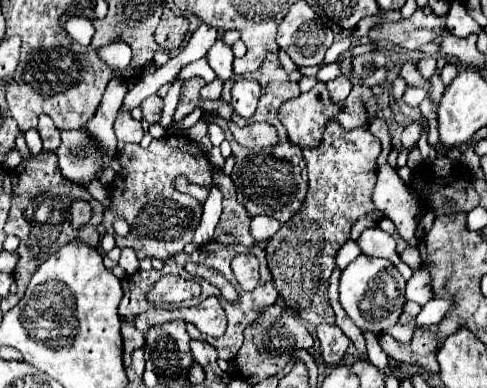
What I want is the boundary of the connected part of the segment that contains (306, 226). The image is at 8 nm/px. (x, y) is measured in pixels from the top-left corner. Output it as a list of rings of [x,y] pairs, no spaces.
[[[328,122],[322,144],[314,150],[304,150],[308,166],[310,188],[296,216],[266,242],[266,260],[280,298],[306,324],[320,326],[320,322],[334,322],[334,310],[328,302],[328,282],[336,268],[336,250],[350,240],[354,222],[380,210],[372,202],[376,186],[376,158],[380,142],[366,128],[344,130],[338,122]]]

